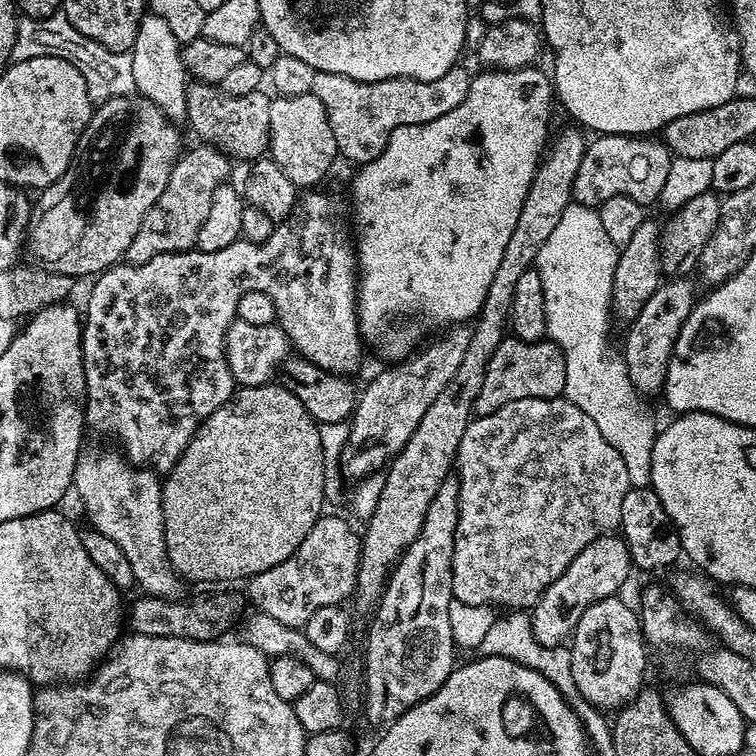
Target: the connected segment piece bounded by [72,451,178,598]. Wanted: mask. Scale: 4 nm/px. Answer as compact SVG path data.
M85 451L74 470L74 496L76 492L88 511L87 523L97 532L106 534L106 538L126 554L126 562L134 569L139 591L161 598L175 597L178 577L166 554L161 479L157 473L143 466L133 466L117 456L99 456L96 452Z

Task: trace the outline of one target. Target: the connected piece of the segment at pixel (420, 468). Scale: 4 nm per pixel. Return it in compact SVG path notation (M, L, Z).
M571 127L551 137L540 163L536 165L526 202L522 202L522 214L518 214L518 222L510 233L510 242L506 242L502 262L490 281L490 290L486 290L486 302L474 321L470 346L466 346L466 355L458 365L454 378L450 378L450 386L446 386L446 390L430 402L430 410L422 414L422 422L418 422L406 446L402 446L400 453L392 457L387 465L381 497L372 516L363 525L364 532L362 528L354 593L354 601L360 608L372 610L380 603L380 595L397 560L408 549L410 542L418 538L418 530L422 530L422 522L426 522L426 510L430 510L430 502L434 502L438 486L453 475L456 451L462 442L462 434L466 434L466 426L474 419L478 390L482 390L482 378L486 378L486 366L490 358L494 358L494 350L498 350L506 338L516 285L522 274L533 271L538 250L546 246L546 238L550 238L554 226L558 226L562 214L569 211L573 203L574 178L578 174L578 166L582 166L582 154L588 149L589 141L584 140L585 133L579 127Z

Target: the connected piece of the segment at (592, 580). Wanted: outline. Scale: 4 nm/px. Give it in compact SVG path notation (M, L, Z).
M605 534L599 536L566 570L560 577L540 595L537 604L530 609L533 634L543 645L549 648L563 645L565 641L575 632L582 614L594 602L605 600L617 595L620 587L628 580L628 571L633 571L634 565L628 553L628 543L624 541L623 535Z

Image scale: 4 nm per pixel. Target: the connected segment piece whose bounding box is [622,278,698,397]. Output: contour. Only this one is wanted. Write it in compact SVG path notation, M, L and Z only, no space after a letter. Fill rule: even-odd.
M688 278L665 279L660 288L654 290L654 294L650 294L646 306L642 306L642 310L627 325L628 337L625 338L622 349L624 365L630 382L636 391L645 397L664 391L668 364L673 358L672 351L676 340L680 336L686 318L692 312L692 305L698 299L698 291L696 292L695 286L690 281Z

